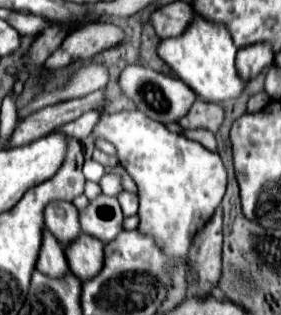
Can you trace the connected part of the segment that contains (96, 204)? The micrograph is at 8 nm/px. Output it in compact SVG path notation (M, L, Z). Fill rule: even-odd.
M99 195L79 213L83 233L97 237L103 243L113 241L123 231L123 213L115 197Z

